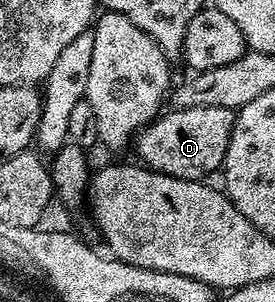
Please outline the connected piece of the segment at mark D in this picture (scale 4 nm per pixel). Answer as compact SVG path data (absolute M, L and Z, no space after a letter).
M194 106L193 108L168 109L149 126L139 131L133 142L133 150L139 153L142 165L181 180L194 182L206 179L223 165L223 152L229 148L229 136L233 132L236 111L229 108Z

